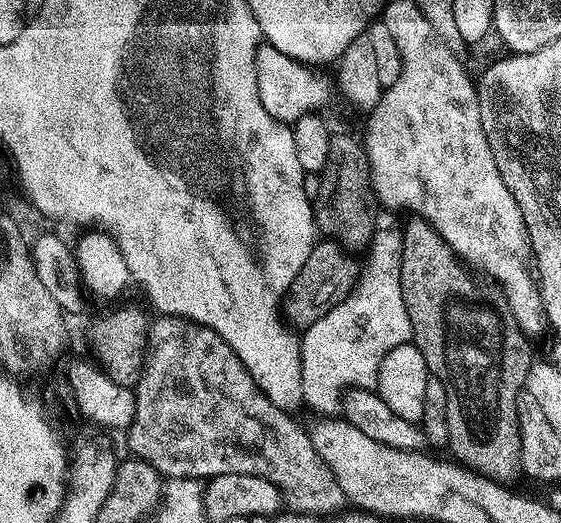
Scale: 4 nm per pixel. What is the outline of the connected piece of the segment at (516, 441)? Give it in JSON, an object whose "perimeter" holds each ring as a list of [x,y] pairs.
{"perimeter":[[[413,218],[410,221],[401,232],[403,302],[413,327],[412,343],[423,354],[430,373],[438,376],[447,390],[448,451],[453,451],[452,459],[464,464],[470,472],[477,472],[502,486],[512,485],[512,480],[522,475],[517,394],[526,387],[528,370],[535,361],[530,337],[517,325],[508,304],[481,293],[480,286],[472,280],[470,269],[457,259],[451,246],[443,242],[426,220]]]}

